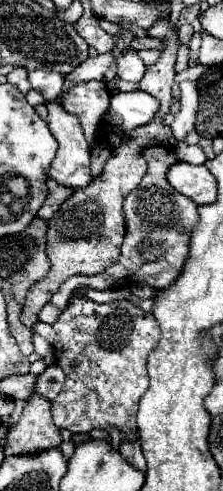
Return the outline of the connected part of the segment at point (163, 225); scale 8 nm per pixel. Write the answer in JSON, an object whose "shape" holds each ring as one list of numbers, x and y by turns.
{"shape":[[153,145,143,151,143,157,147,161,147,173,139,187,125,199,123,203,123,215,125,215,125,239,121,245,121,257,117,265,109,267,101,275,87,277,87,275,75,275,67,279,59,291,51,297,51,305,57,309,67,307,69,295,79,289,79,287,91,287,99,291,107,289,117,289,117,287,127,287,127,285,149,285,149,287,169,287,173,285,175,279,181,275,187,257,189,257,189,239,199,223,199,213,197,205,189,201,189,197,177,193,169,181,167,181,167,171,173,163,177,163,177,155,173,147,169,145]]}

